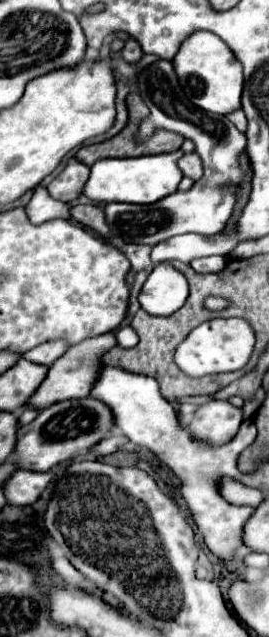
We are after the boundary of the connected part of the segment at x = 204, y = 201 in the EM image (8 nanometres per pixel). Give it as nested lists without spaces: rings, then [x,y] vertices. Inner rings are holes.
[[[155,61],[151,63],[149,67],[141,69],[137,73],[137,91],[139,95],[143,97],[145,105],[149,107],[151,115],[147,117],[147,121],[143,121],[137,137],[149,137],[153,133],[153,129],[167,129],[167,131],[175,131],[187,139],[191,139],[195,143],[195,149],[203,161],[203,167],[205,167],[205,173],[201,177],[199,183],[195,183],[189,191],[185,193],[173,193],[173,195],[167,195],[165,199],[157,201],[157,203],[151,203],[151,205],[133,205],[133,203],[107,203],[105,205],[105,219],[107,219],[107,225],[109,225],[109,231],[111,235],[115,237],[121,237],[123,241],[127,243],[143,243],[143,245],[155,245],[155,243],[161,243],[169,237],[175,237],[175,235],[181,235],[181,233],[199,233],[199,235],[215,235],[219,233],[227,219],[231,217],[233,213],[233,207],[235,207],[235,187],[239,185],[239,181],[243,179],[243,173],[241,173],[241,167],[239,167],[239,161],[237,157],[245,151],[245,135],[223,115],[215,115],[215,113],[207,113],[195,105],[191,105],[191,101],[187,101],[187,97],[183,97],[183,91],[181,91],[181,85],[175,77],[175,71],[173,71],[173,65],[171,61]],[[119,213],[127,213],[127,221],[119,221]]]

